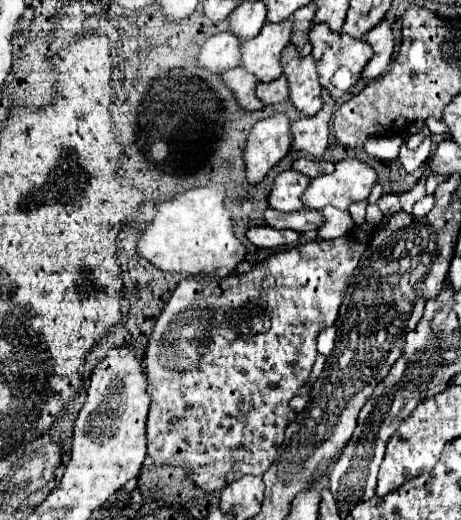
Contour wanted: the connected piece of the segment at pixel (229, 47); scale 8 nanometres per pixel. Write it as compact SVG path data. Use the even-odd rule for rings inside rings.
M228 31L210 37L202 45L196 57L196 65L214 75L220 75L232 67L238 67L240 65L240 39Z

